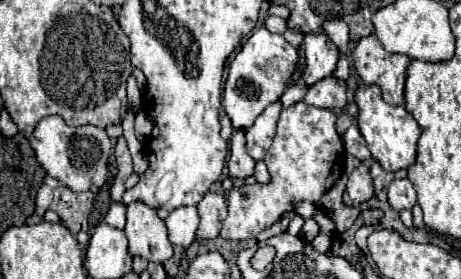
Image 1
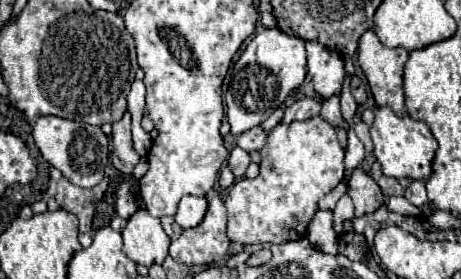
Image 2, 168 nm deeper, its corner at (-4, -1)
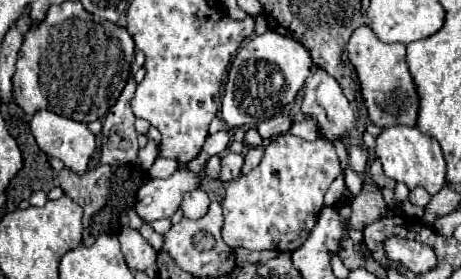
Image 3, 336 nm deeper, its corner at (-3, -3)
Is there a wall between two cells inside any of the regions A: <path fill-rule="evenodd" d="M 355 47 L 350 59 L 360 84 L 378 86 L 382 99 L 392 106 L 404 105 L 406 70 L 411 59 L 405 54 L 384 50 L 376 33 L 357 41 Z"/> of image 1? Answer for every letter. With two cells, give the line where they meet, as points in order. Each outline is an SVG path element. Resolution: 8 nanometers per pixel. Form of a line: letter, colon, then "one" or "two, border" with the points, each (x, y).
A: one

